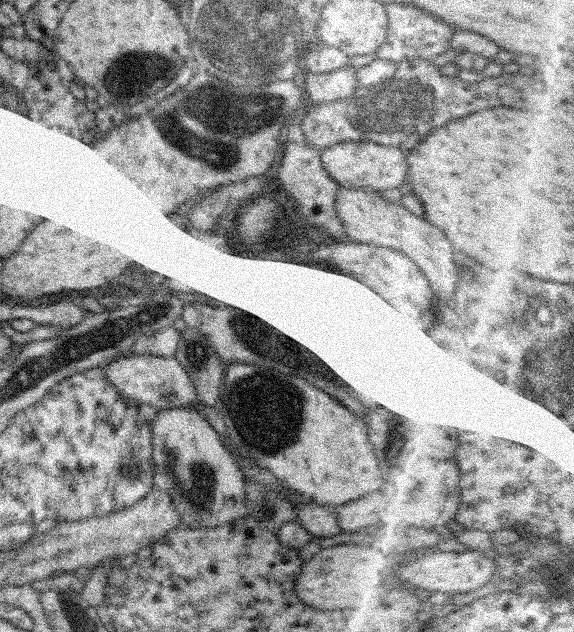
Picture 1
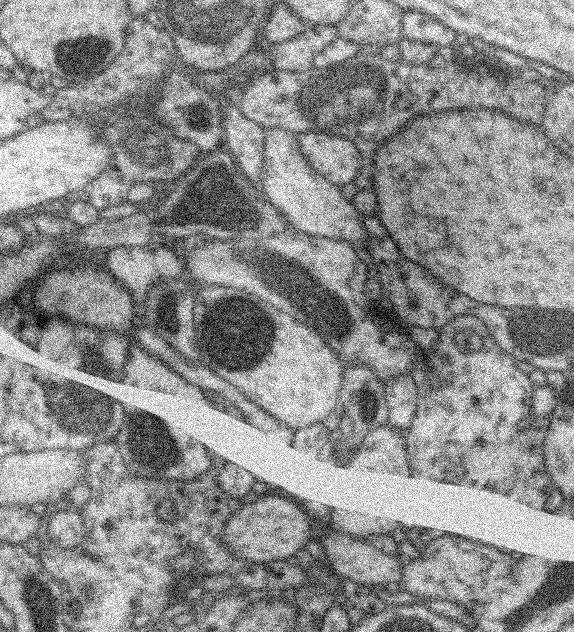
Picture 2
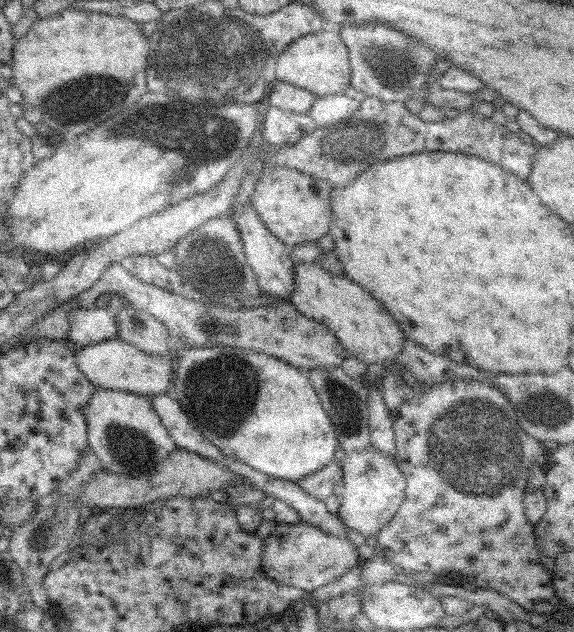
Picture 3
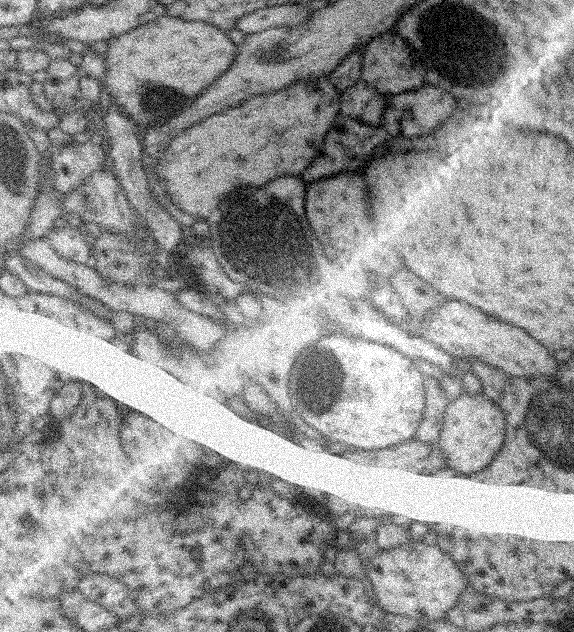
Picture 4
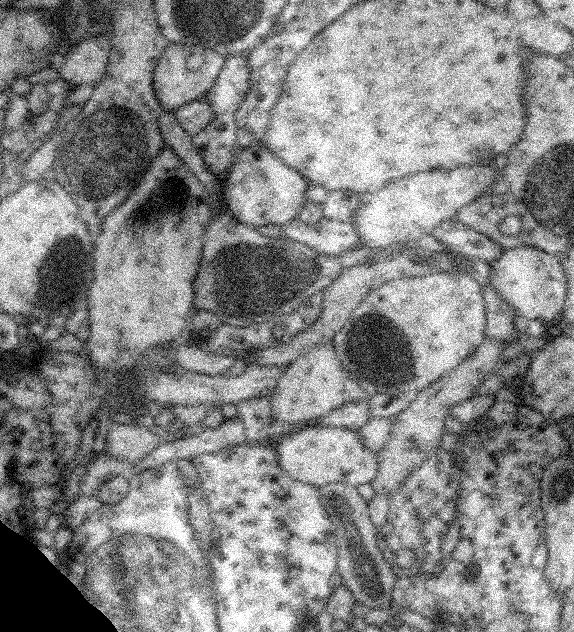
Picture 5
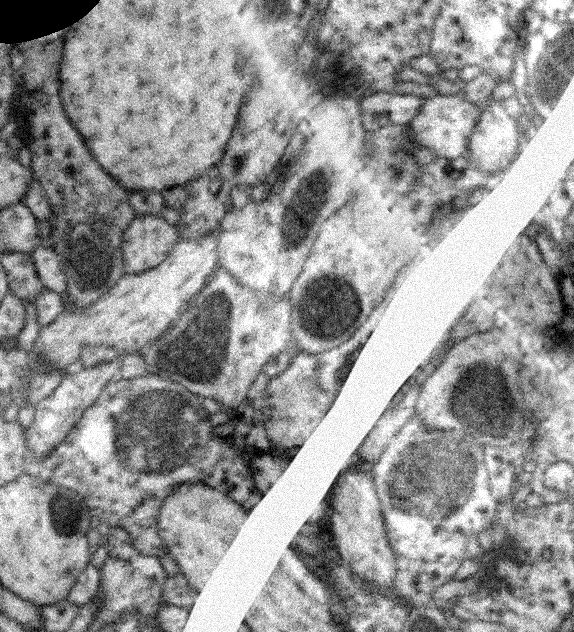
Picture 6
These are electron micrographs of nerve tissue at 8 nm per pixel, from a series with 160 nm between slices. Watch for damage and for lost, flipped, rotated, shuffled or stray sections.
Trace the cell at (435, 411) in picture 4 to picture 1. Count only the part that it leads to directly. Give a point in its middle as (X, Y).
(356, 516)

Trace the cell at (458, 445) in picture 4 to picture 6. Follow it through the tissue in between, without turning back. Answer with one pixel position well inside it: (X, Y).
(444, 125)

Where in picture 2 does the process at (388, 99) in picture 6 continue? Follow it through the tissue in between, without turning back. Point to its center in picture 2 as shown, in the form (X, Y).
(402, 392)

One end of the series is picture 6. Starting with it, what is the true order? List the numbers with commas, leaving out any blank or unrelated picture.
6, 2, 1, 3, 5, 4

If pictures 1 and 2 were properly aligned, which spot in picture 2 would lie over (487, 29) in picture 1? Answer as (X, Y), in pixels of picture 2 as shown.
(457, 15)

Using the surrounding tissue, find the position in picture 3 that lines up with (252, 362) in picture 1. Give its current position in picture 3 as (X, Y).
(207, 345)

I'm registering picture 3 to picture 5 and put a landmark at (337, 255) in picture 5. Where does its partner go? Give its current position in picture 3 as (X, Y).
(277, 305)

